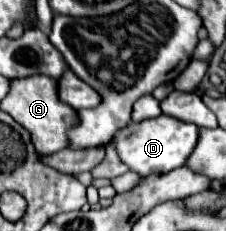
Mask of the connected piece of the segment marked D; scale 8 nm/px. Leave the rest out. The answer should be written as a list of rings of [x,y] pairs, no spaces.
[[[166,115],[144,119],[140,123],[130,123],[128,127],[120,129],[114,135],[114,145],[116,145],[116,153],[120,161],[126,163],[134,173],[142,177],[152,175],[152,173],[166,173],[176,167],[182,167],[190,151],[194,151],[196,141],[198,141],[198,127],[194,123],[178,121]]]

